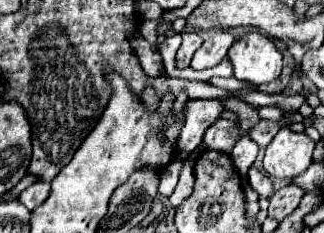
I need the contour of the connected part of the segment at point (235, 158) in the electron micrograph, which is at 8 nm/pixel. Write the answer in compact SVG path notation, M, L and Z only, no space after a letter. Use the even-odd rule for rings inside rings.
M242 136L238 140L238 144L234 146L234 150L232 150L230 156L232 156L232 162L234 162L236 170L244 178L246 172L248 172L248 168L254 164L254 160L258 156L258 144L254 144L248 136Z

